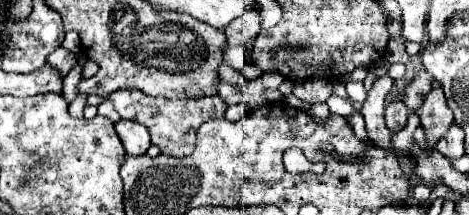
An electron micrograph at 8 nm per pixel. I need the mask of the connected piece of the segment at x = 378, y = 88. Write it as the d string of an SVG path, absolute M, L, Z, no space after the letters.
M390 76L378 78L368 92L368 98L362 104L362 116L366 118L366 130L371 139L376 140L378 136L378 146L386 149L392 133L384 124L384 104L386 104L386 94L392 90L394 80Z

